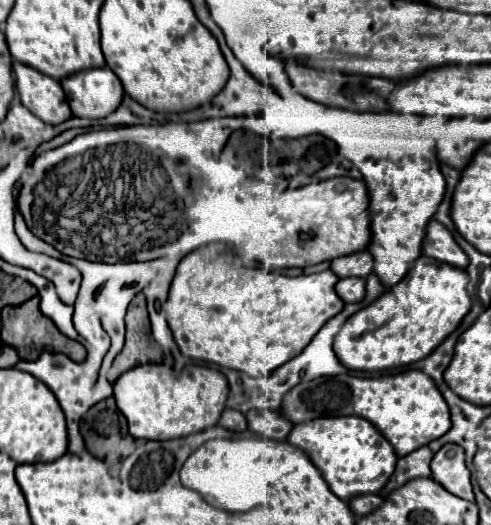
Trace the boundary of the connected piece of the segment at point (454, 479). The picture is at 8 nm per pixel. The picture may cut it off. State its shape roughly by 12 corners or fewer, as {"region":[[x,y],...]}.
{"region":[[446,443],[432,459],[432,477],[474,501],[464,449]]}

